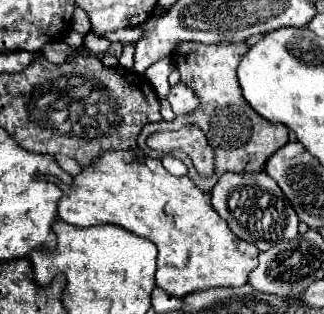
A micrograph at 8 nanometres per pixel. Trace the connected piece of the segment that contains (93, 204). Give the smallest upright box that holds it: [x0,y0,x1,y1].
[57,150,259,298]

